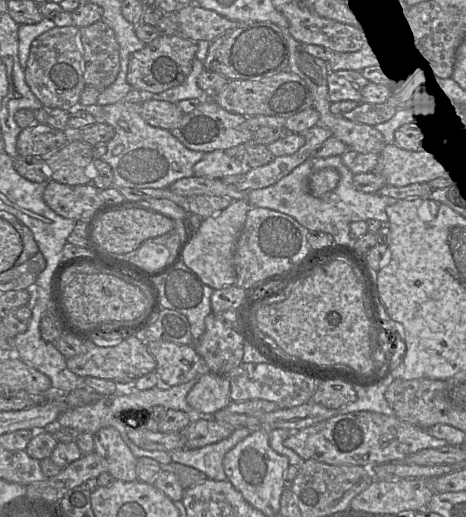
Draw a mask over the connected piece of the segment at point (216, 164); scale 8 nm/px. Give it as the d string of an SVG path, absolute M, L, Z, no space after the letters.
M222 150L205 153L202 160L193 166L198 177L222 179L236 174L245 174L245 165L225 154Z

